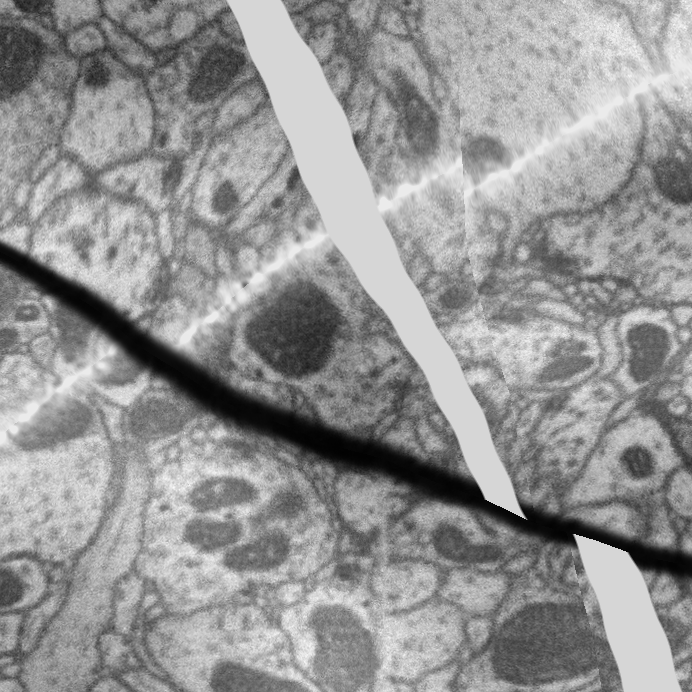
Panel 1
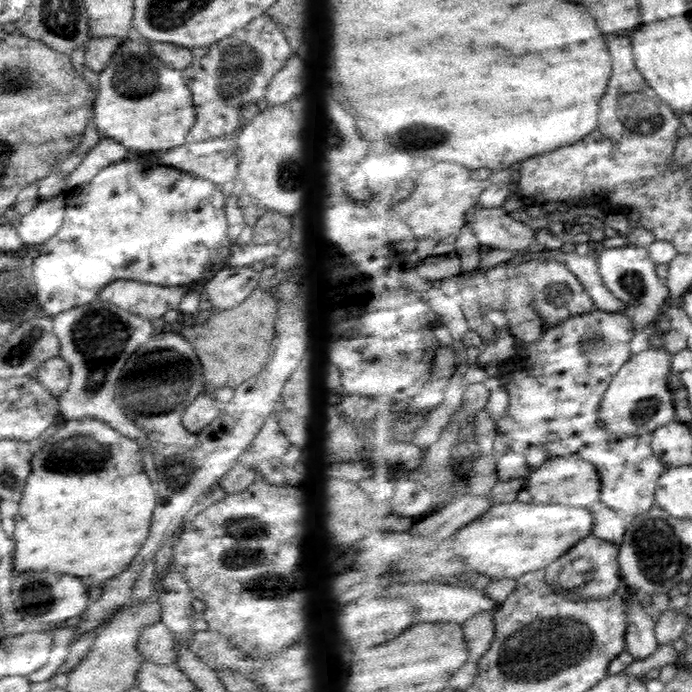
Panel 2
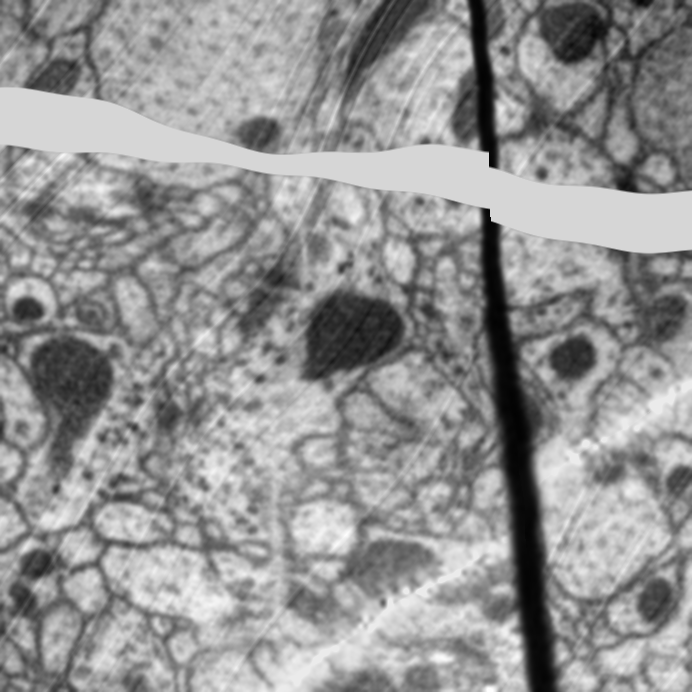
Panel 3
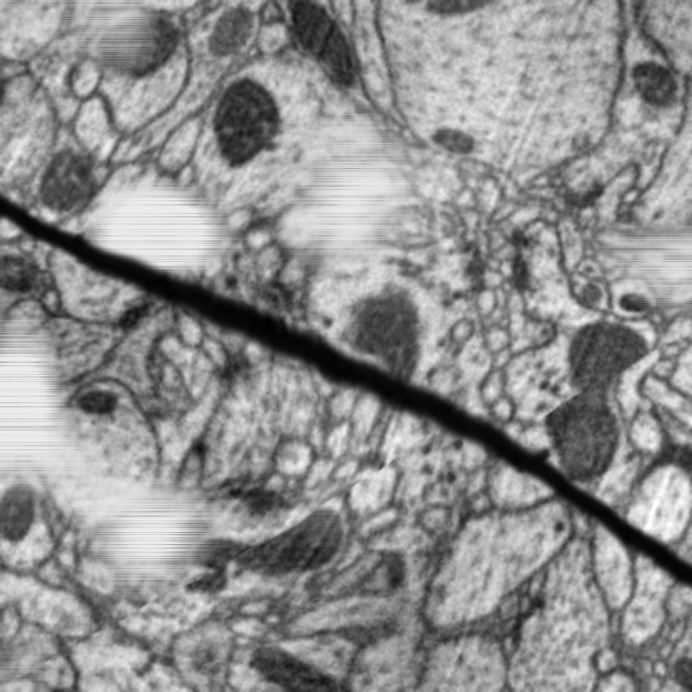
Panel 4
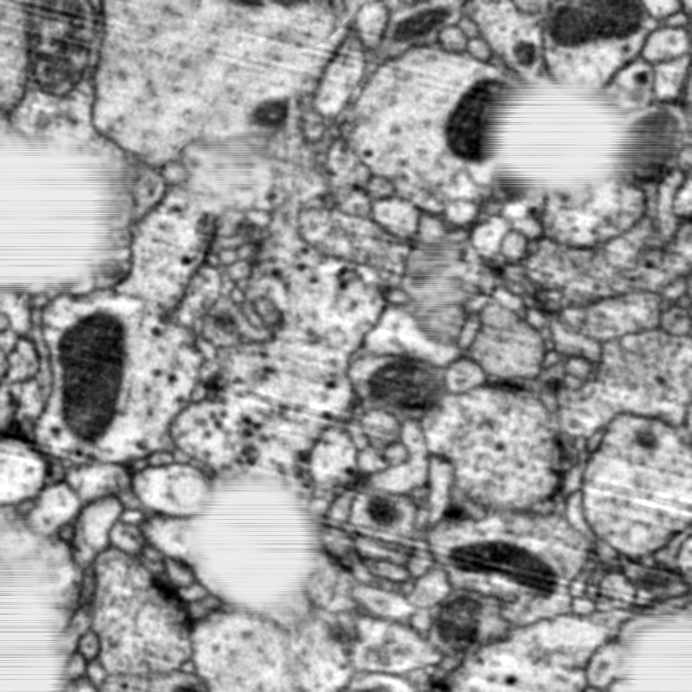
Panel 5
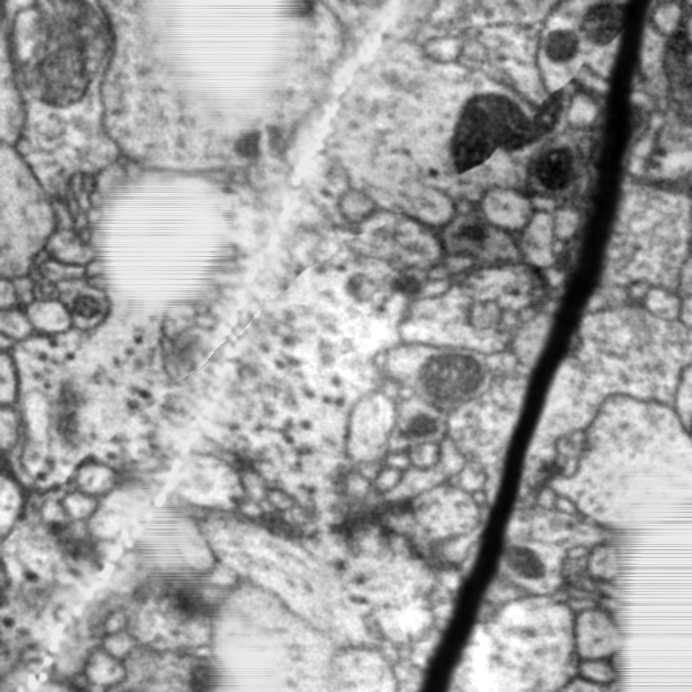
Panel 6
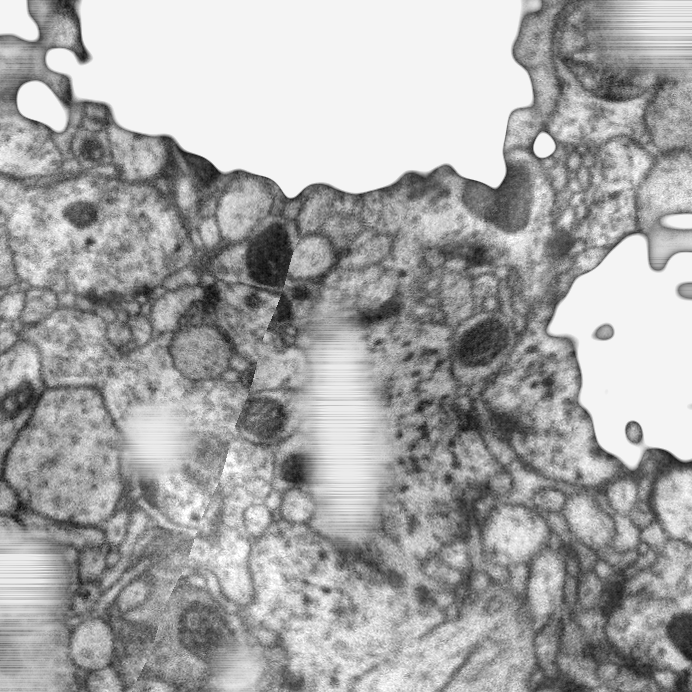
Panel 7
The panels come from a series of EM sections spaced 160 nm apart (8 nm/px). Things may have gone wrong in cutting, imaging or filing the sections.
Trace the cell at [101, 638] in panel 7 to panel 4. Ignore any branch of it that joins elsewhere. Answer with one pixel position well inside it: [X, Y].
[53, 671]

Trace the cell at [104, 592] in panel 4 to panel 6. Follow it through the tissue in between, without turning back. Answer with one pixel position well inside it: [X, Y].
[604, 562]

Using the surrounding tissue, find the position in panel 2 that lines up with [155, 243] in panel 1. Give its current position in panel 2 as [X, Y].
[221, 215]

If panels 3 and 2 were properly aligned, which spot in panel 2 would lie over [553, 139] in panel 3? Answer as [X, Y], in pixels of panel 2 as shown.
[147, 164]

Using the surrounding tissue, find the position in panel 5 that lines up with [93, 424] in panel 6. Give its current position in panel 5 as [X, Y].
[117, 385]

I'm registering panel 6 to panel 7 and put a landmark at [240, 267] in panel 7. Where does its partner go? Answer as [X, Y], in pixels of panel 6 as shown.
[512, 250]

